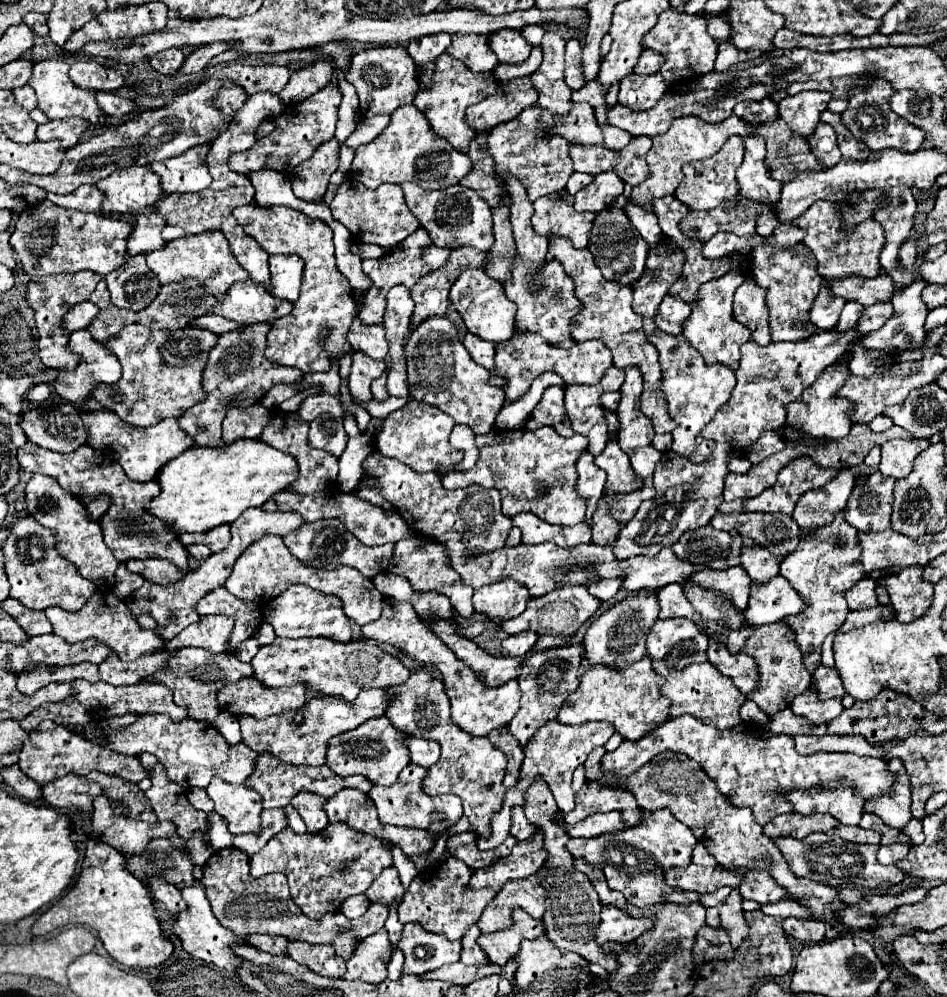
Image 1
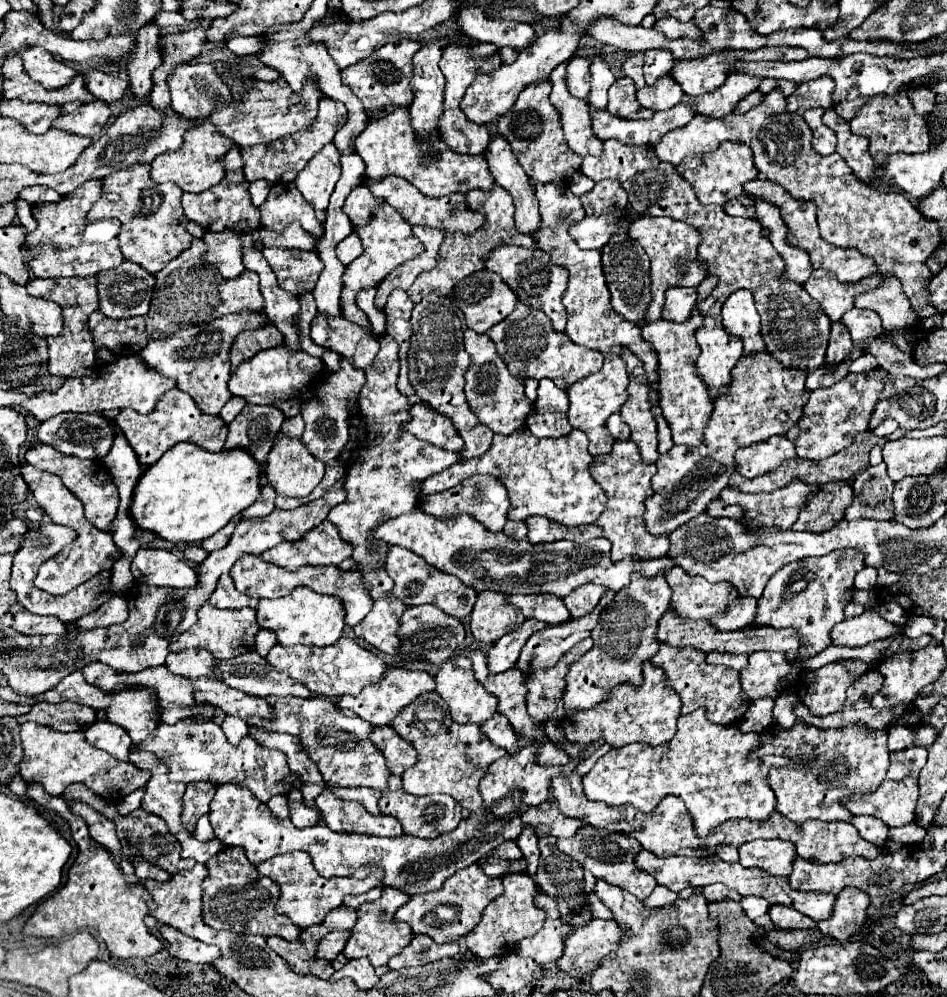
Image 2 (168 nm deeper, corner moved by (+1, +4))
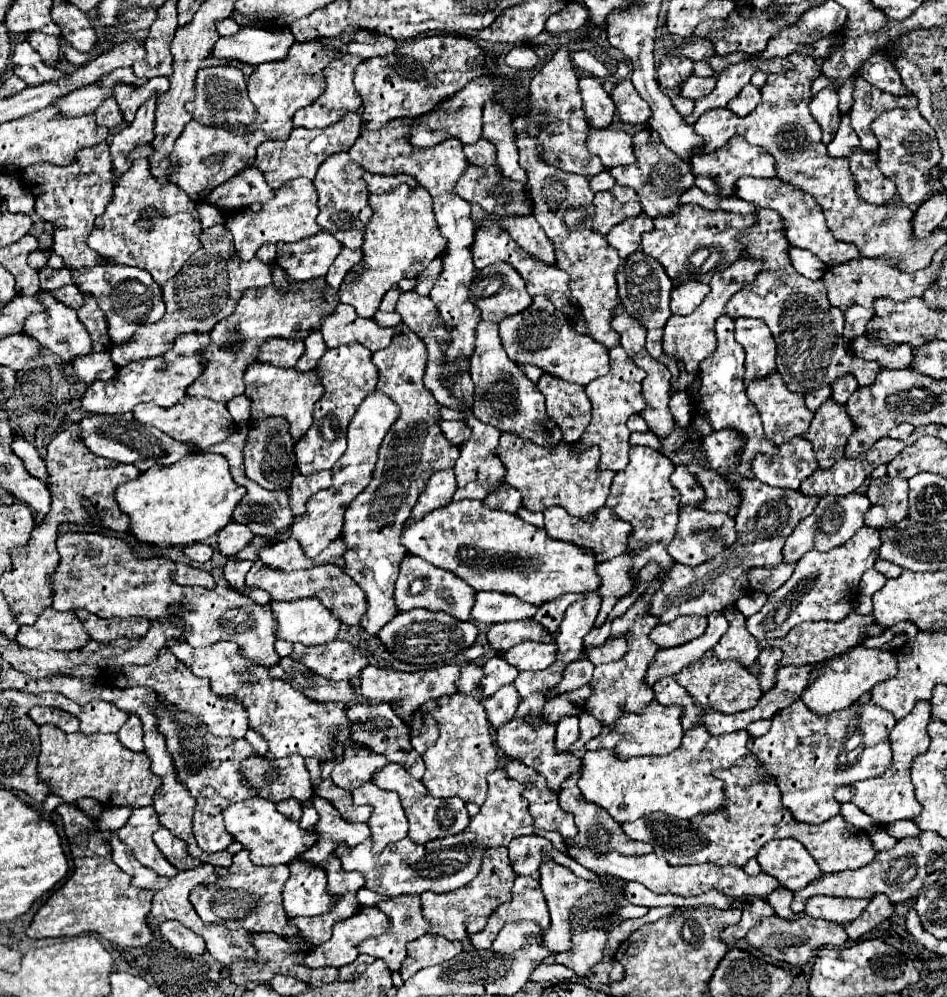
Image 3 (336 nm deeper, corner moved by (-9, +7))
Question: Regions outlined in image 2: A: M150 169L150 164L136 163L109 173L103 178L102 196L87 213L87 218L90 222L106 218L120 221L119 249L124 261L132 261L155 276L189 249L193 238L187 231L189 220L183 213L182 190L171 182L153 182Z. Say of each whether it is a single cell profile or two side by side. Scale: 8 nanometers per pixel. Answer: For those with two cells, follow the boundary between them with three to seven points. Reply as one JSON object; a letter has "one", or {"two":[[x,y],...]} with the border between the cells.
{"A":"one"}

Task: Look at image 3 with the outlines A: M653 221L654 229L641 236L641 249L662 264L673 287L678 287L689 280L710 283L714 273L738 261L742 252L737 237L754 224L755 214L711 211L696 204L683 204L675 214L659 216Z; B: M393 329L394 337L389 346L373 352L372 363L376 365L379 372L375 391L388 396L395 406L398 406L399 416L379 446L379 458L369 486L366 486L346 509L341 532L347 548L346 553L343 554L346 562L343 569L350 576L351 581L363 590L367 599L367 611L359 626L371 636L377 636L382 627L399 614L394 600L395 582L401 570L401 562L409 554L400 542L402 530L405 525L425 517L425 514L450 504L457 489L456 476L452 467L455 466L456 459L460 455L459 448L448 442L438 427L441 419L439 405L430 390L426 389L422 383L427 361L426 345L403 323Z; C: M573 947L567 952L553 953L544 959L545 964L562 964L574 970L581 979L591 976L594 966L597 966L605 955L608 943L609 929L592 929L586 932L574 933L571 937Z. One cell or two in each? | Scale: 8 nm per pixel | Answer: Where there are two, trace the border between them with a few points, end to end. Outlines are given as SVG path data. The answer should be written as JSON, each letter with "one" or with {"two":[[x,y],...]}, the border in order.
{"A":"one","B":{"two":[[451,468],[440,469],[426,482],[406,519],[408,523]]},"C":"one"}

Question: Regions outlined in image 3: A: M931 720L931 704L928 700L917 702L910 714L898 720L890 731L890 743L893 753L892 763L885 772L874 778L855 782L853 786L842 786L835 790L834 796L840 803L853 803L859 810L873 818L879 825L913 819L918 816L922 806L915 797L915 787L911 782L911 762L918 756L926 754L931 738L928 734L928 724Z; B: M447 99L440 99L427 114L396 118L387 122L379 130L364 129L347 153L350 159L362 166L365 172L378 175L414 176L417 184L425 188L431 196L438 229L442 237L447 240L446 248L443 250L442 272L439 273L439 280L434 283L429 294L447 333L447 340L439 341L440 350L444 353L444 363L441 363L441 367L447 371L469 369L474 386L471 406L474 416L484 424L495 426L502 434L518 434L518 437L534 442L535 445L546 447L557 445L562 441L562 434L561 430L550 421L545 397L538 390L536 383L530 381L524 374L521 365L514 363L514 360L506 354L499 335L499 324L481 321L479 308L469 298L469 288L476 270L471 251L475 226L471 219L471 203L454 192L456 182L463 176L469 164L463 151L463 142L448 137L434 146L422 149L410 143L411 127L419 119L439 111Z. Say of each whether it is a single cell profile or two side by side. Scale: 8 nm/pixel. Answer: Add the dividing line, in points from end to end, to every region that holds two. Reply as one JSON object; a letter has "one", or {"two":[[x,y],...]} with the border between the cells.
{"A":"one","B":{"two":[[480,320],[474,329],[473,350],[470,354],[468,367]]}}

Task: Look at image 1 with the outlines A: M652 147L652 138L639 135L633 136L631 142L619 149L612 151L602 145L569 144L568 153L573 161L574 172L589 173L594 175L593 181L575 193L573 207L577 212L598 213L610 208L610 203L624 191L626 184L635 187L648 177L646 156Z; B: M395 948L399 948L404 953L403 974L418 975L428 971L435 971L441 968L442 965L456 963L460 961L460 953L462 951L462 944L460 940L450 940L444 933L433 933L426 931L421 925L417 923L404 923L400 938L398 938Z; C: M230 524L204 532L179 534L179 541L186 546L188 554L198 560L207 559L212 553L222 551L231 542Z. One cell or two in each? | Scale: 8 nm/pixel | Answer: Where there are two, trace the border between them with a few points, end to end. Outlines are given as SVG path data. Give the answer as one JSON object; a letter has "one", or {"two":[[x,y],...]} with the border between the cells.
{"A":{"two":[[594,175],[603,170],[613,171],[625,184]]},"B":"one","C":{"two":[[186,546],[190,543],[201,542],[212,552]]}}

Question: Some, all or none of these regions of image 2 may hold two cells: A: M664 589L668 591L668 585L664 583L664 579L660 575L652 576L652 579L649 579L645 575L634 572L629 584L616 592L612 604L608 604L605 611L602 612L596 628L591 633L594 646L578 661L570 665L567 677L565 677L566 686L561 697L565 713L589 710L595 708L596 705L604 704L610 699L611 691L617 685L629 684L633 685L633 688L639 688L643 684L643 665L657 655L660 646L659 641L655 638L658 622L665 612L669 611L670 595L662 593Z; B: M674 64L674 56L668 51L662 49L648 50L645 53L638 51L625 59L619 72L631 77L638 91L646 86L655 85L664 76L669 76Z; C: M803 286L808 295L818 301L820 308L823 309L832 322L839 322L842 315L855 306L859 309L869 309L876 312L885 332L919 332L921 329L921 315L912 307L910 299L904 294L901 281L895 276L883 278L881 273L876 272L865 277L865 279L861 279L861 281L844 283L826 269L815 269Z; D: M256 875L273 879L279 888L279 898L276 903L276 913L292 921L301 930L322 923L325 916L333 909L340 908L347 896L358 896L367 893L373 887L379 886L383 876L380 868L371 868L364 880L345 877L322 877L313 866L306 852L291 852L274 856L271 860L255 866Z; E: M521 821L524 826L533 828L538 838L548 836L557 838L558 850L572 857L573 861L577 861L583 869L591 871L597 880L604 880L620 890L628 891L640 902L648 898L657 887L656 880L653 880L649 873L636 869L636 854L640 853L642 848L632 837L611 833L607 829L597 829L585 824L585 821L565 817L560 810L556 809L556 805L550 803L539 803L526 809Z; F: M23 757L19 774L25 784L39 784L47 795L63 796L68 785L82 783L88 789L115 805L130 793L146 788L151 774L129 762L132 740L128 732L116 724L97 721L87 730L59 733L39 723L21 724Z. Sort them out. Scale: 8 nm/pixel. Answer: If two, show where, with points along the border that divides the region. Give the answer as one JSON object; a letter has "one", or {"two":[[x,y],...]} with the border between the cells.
{"A":"one","B":{"two":[[644,53],[642,74],[646,85]]},"C":{"two":[[883,278],[877,288],[861,292],[854,299],[855,305]]},"D":"one","E":{"two":[[584,824],[572,836],[557,838]]},"F":{"two":[[84,732],[85,738],[90,743],[102,748],[115,758],[128,762]]}}

